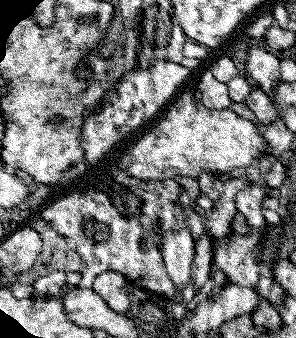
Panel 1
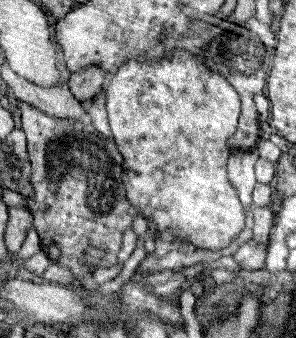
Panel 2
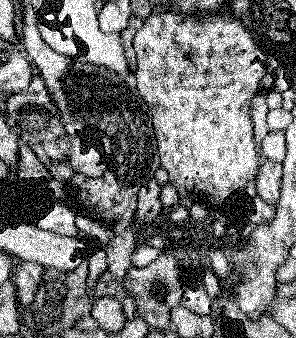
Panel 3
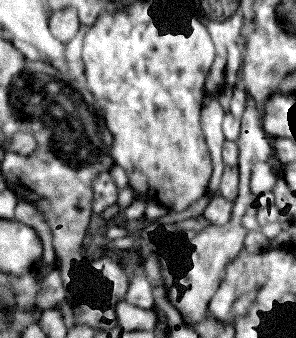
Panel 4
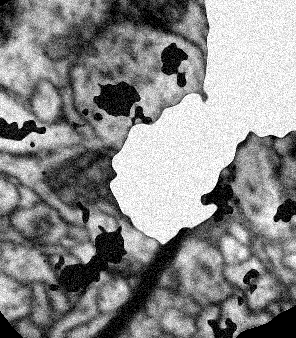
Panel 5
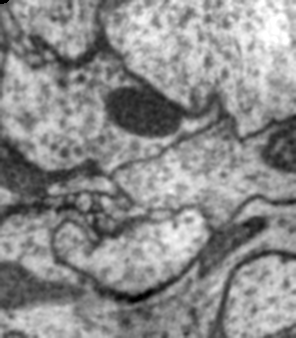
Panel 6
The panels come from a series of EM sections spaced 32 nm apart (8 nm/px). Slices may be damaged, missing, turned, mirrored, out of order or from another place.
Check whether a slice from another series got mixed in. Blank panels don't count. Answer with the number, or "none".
6

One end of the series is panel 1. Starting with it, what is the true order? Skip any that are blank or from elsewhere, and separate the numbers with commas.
1, 2, 4, 5, 3

